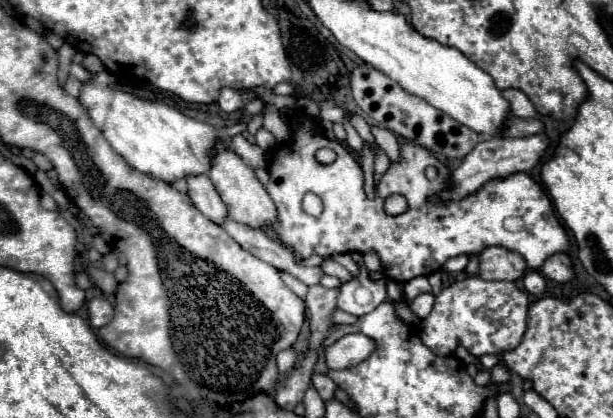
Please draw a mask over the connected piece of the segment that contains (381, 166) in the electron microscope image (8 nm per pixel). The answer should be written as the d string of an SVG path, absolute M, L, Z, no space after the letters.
M379 151L377 153L377 159L375 159L375 183L389 169L389 165L391 165L391 159L385 155L385 151Z

